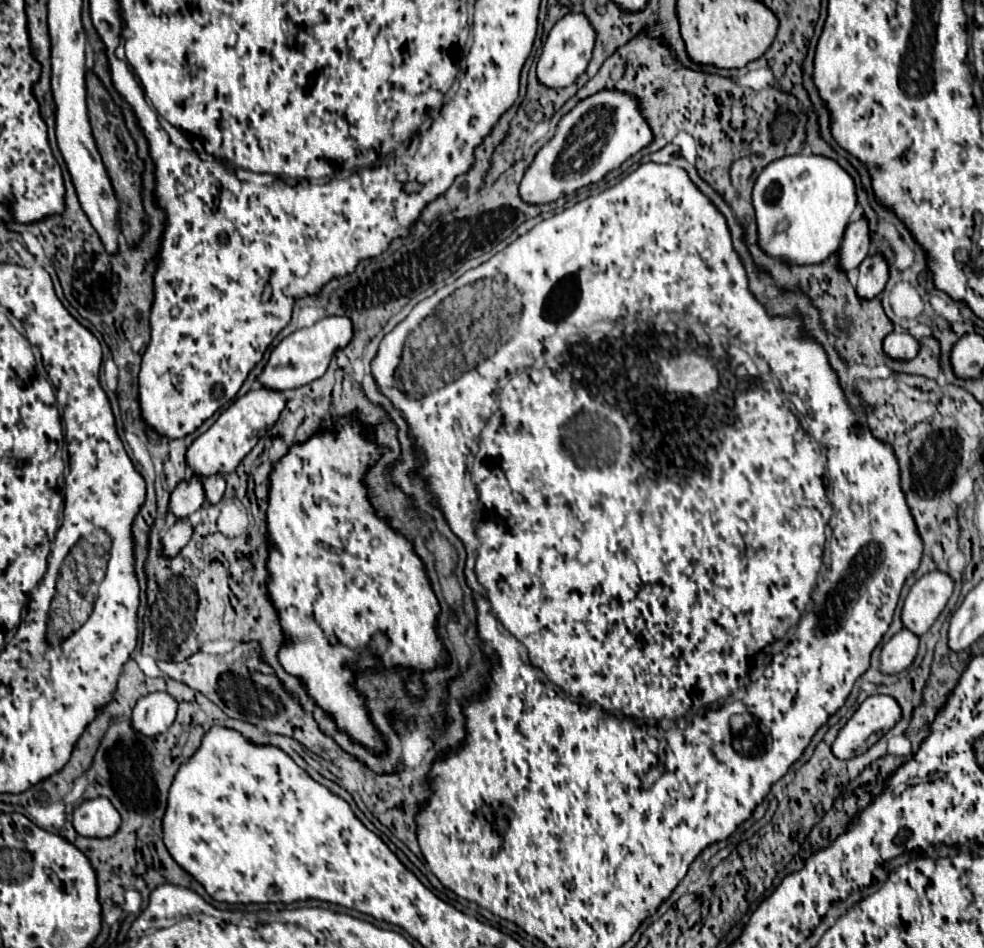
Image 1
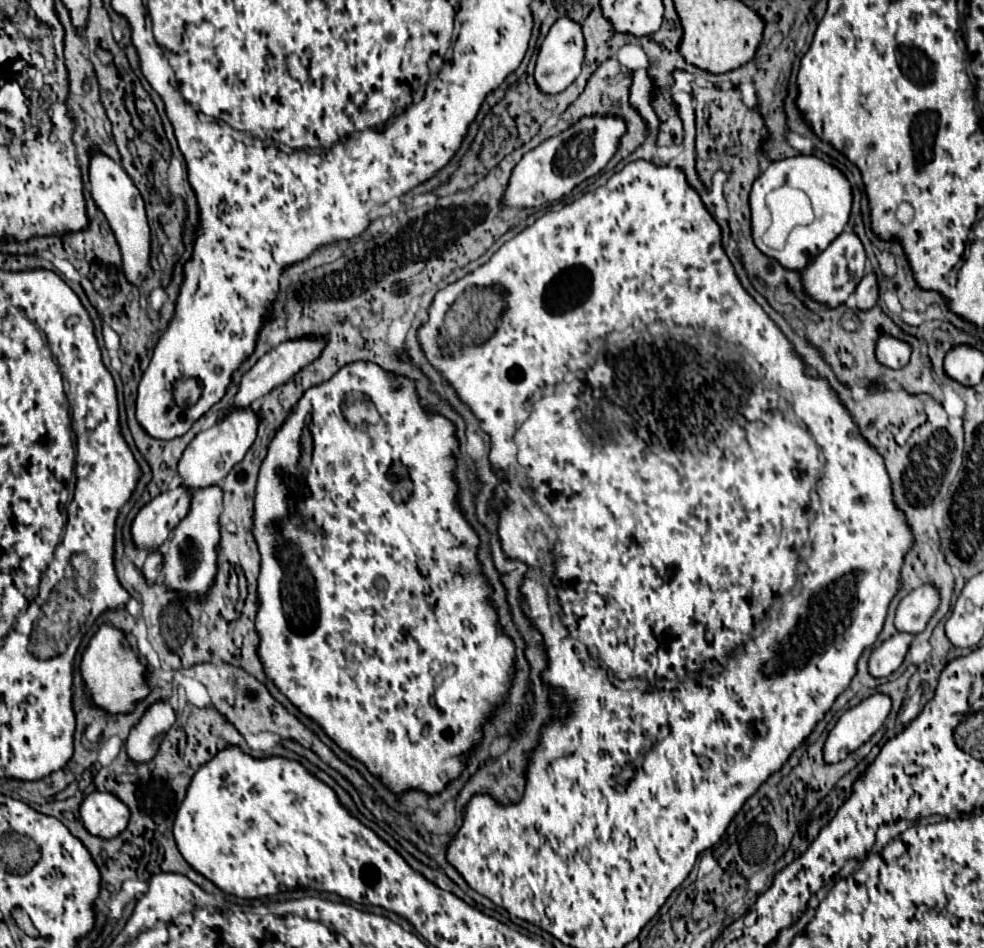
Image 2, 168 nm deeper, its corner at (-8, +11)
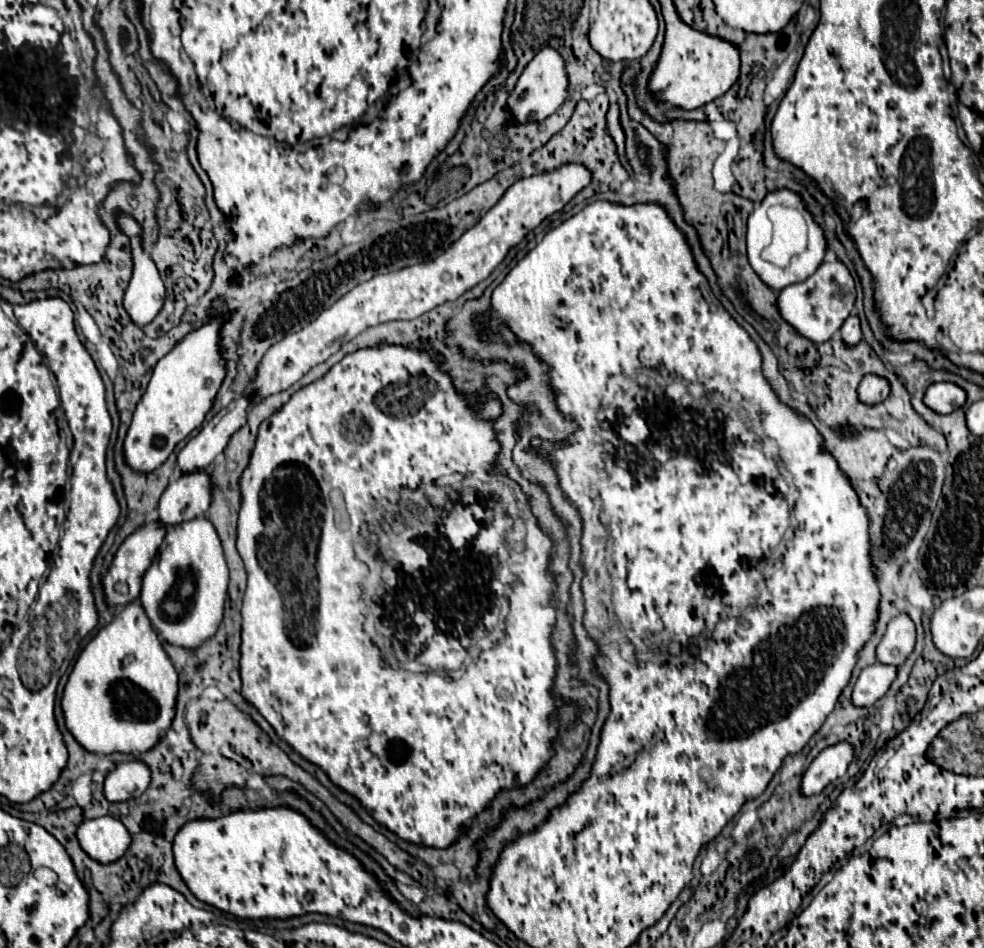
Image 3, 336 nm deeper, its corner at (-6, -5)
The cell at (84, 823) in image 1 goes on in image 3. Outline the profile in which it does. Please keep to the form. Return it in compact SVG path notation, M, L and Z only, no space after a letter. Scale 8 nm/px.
M102 816L86 820L78 826L78 842L92 860L100 864L110 864L128 850L130 834L120 820L112 816Z

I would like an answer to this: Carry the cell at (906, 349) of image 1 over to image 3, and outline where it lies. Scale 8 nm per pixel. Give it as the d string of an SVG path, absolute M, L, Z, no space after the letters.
M868 374L862 378L860 386L858 386L858 400L862 400L862 404L866 406L874 406L880 404L882 400L886 400L890 394L890 384L874 374Z

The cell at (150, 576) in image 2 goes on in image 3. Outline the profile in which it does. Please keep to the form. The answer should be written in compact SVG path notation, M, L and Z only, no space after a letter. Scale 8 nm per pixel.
M136 602L100 628L82 648L62 694L64 722L70 734L94 754L144 754L168 732L178 698L178 672Z

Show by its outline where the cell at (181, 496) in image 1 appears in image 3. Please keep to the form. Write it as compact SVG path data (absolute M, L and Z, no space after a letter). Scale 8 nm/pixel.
M150 522L150 524L144 524L142 528L138 528L134 534L130 534L120 544L120 548L118 548L110 568L108 568L108 574L102 578L104 600L110 608L126 606L138 598L142 576L144 576L146 568L150 566L150 560L154 560L154 552L158 552L158 544L162 544L164 534L166 534L166 526L162 526L158 522Z

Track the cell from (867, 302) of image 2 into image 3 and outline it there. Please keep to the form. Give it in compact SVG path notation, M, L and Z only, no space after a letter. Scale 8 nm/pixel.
M850 316L842 328L840 328L840 334L842 334L842 340L846 346L854 346L862 340L862 330L860 330L860 320L856 316Z

